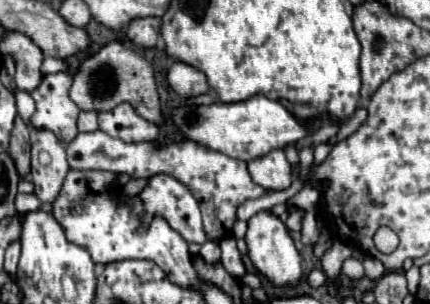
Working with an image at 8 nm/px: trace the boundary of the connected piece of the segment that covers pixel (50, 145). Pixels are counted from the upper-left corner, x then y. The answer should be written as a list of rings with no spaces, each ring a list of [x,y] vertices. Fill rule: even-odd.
[[[35,129],[33,139],[31,139],[31,183],[35,185],[35,195],[43,203],[55,201],[67,173],[69,173],[69,163],[67,163],[67,153],[65,153],[63,143],[55,137],[53,131]]]

